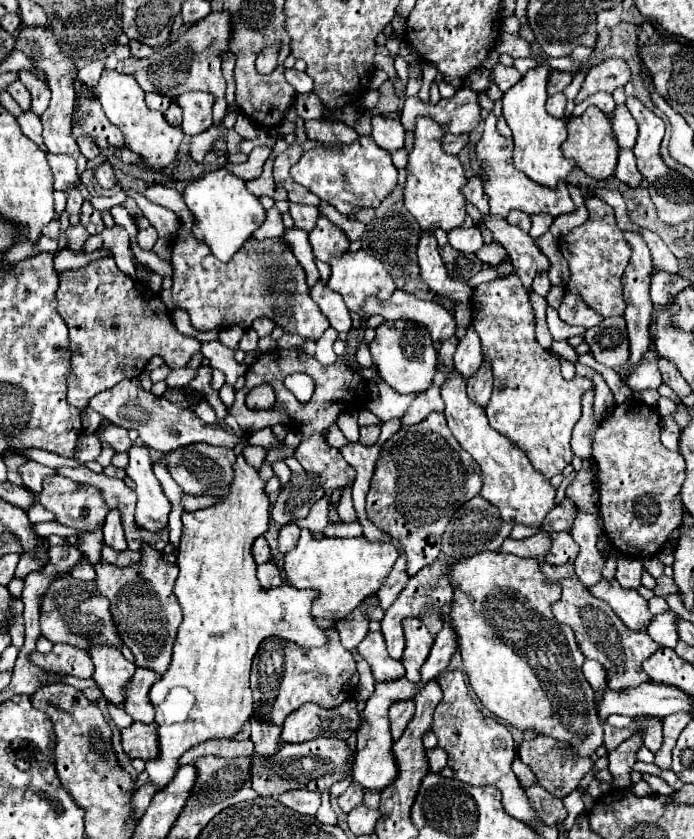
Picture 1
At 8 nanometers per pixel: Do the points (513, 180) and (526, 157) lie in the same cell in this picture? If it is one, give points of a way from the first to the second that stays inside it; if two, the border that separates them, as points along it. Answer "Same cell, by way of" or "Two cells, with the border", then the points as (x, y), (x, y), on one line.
Two cells, with the border (512, 139), (513, 163), (519, 171), (524, 172), (535, 183), (541, 184), (541, 187), (555, 188), (556, 184), (564, 182)

